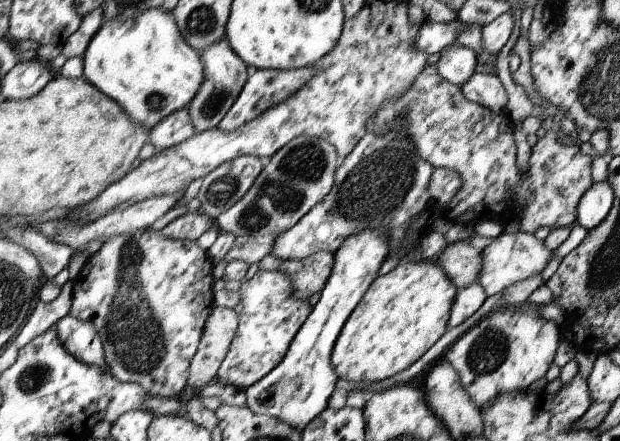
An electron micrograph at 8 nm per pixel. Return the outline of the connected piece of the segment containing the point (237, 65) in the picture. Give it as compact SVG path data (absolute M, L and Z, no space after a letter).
M221 38L207 46L200 55L201 61L204 62L204 80L201 88L198 89L197 96L186 107L196 133L216 128L220 124L236 102L248 79L248 65L234 53L226 38Z

